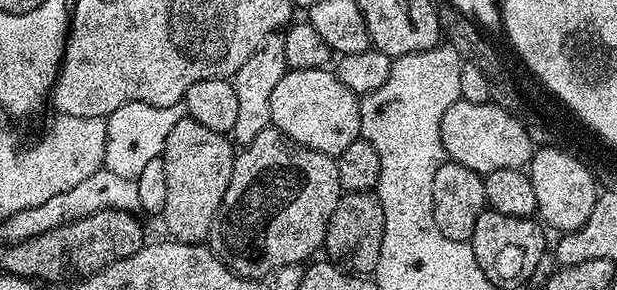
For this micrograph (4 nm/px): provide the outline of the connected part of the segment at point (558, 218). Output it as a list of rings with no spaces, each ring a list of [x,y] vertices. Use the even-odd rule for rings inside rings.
[[[539,146],[530,156],[528,174],[532,181],[532,189],[536,189],[537,218],[551,232],[575,231],[584,225],[584,221],[588,221],[588,217],[592,217],[592,209],[598,200],[600,187],[594,173],[576,157],[558,147]]]

